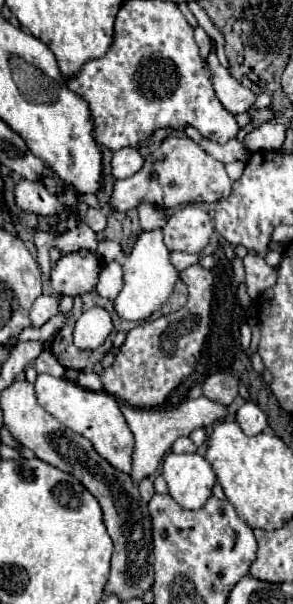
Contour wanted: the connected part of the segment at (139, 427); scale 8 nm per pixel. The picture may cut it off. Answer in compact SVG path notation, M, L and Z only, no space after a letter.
M205 395L197 399L187 399L177 409L135 409L135 407L129 407L127 403L121 403L121 411L135 435L135 455L133 455L133 471L131 471L131 477L135 481L141 481L143 477L149 477L157 471L159 463L163 461L165 453L171 449L177 437L189 435L191 431L199 427L211 427L217 421L223 421L229 417L227 405L219 401L211 401Z

